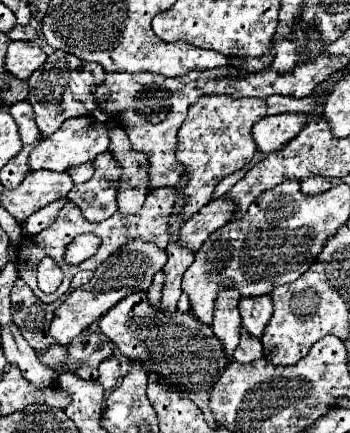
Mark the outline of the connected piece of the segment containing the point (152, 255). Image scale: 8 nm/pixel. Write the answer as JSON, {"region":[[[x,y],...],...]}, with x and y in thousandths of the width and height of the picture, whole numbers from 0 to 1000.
{"region":[[[380,554],[357,564],[334,587],[311,591],[271,637],[237,656],[231,665],[191,679],[191,688],[174,697],[174,707],[157,716],[157,734],[146,744],[140,771],[169,794],[197,794],[209,781],[220,781],[243,758],[254,758],[271,739],[283,739],[311,711],[323,711],[340,693],[380,674],[414,674],[437,647],[437,633],[454,628],[477,605],[477,582],[449,577],[431,559]]]}

